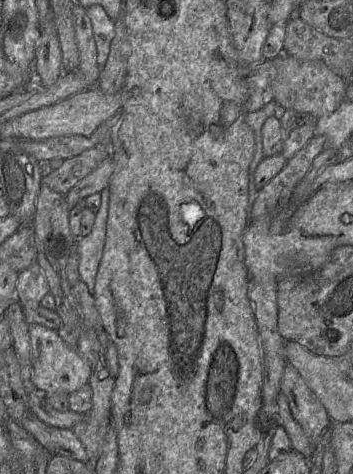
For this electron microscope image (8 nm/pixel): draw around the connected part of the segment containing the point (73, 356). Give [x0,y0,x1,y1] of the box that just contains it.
[30,325,90,395]

